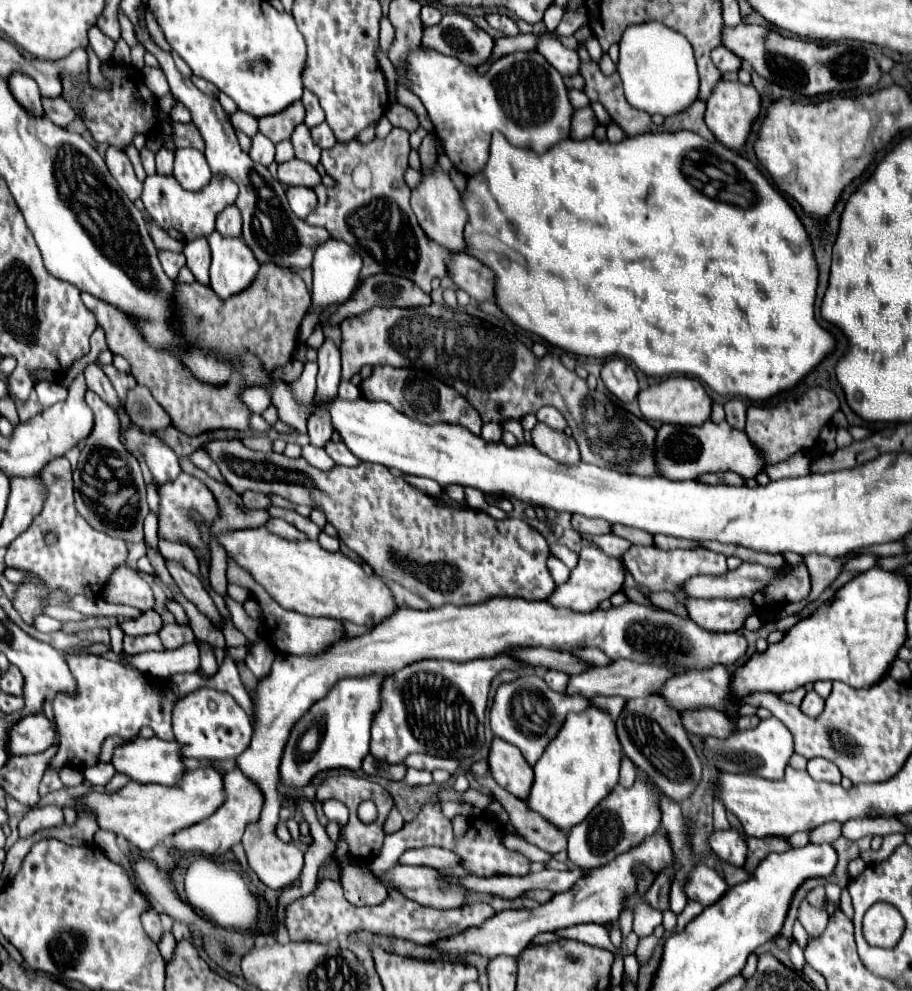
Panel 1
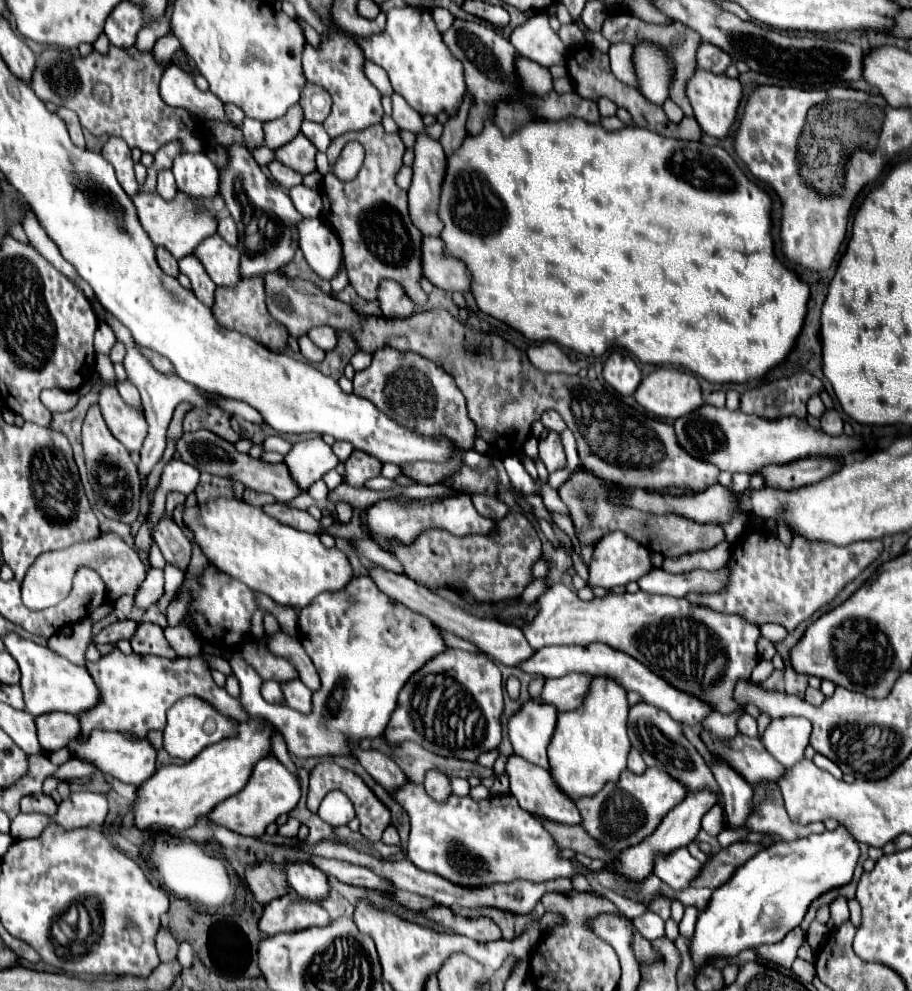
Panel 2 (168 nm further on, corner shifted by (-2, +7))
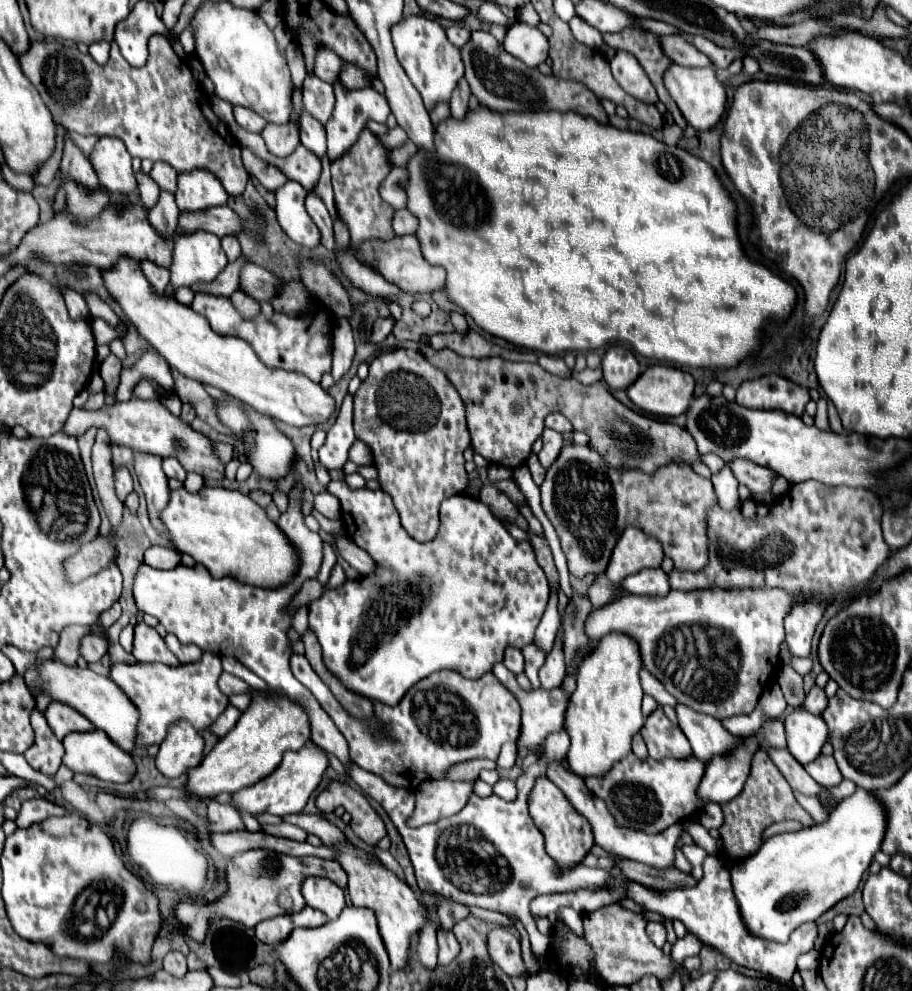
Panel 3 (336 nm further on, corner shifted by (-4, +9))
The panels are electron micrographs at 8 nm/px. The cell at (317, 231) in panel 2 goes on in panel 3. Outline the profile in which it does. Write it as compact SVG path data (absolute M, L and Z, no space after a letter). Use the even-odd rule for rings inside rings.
M294 180L286 182L282 188L276 190L276 220L280 228L288 234L290 240L294 240L300 246L316 248L320 244L320 230L308 216L304 208L306 190L300 188Z

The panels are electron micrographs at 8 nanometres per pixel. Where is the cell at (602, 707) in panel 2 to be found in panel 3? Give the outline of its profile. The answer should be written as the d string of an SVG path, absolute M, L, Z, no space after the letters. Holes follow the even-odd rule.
M612 632L600 638L578 666L578 686L570 698L564 722L572 740L568 762L574 774L582 778L602 776L630 752L632 734L636 734L644 724L644 692L640 686L642 666L644 664L636 640L620 632Z

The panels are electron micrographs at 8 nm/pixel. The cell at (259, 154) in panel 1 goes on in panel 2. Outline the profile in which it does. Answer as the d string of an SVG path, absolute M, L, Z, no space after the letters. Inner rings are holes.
M244 118L242 122L242 134L244 134L244 140L246 140L246 146L250 150L256 150L256 148L262 148L262 142L264 142L264 130L262 130L262 122L254 120L254 118Z

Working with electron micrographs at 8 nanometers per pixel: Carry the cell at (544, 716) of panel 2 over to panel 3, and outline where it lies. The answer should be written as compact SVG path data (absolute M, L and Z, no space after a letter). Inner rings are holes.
M552 762L548 766L548 778L564 792L564 796L570 800L570 804L576 808L578 814L582 814L594 832L594 842L596 846L600 846L602 850L606 850L608 854L620 854L624 858L654 866L654 868L668 868L674 862L674 848L678 842L678 836L682 832L682 826L679 823L666 828L660 834L646 834L646 832L632 832L630 828L624 828L620 824L616 824L616 818L608 812L608 806L604 806L604 800L600 800L598 796L594 796L592 792L588 792L584 780L580 780L580 776L568 772L566 768L562 768L560 762Z

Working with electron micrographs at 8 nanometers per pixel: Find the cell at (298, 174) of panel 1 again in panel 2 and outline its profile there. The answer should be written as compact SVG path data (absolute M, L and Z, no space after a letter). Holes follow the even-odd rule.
M278 160L270 162L270 172L272 172L272 178L274 178L280 186L284 186L284 188L292 188L292 186L296 186L296 184L302 182L302 174L298 174L296 170L290 170L288 166L284 166L284 164L278 162Z

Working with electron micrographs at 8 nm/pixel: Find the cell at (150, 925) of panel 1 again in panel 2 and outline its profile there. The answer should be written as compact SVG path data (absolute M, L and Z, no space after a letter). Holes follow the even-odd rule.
M160 926L158 936L156 936L156 948L158 948L160 960L172 960L172 958L176 958L178 942L176 942L176 938L172 936L172 932L170 932L168 926Z

